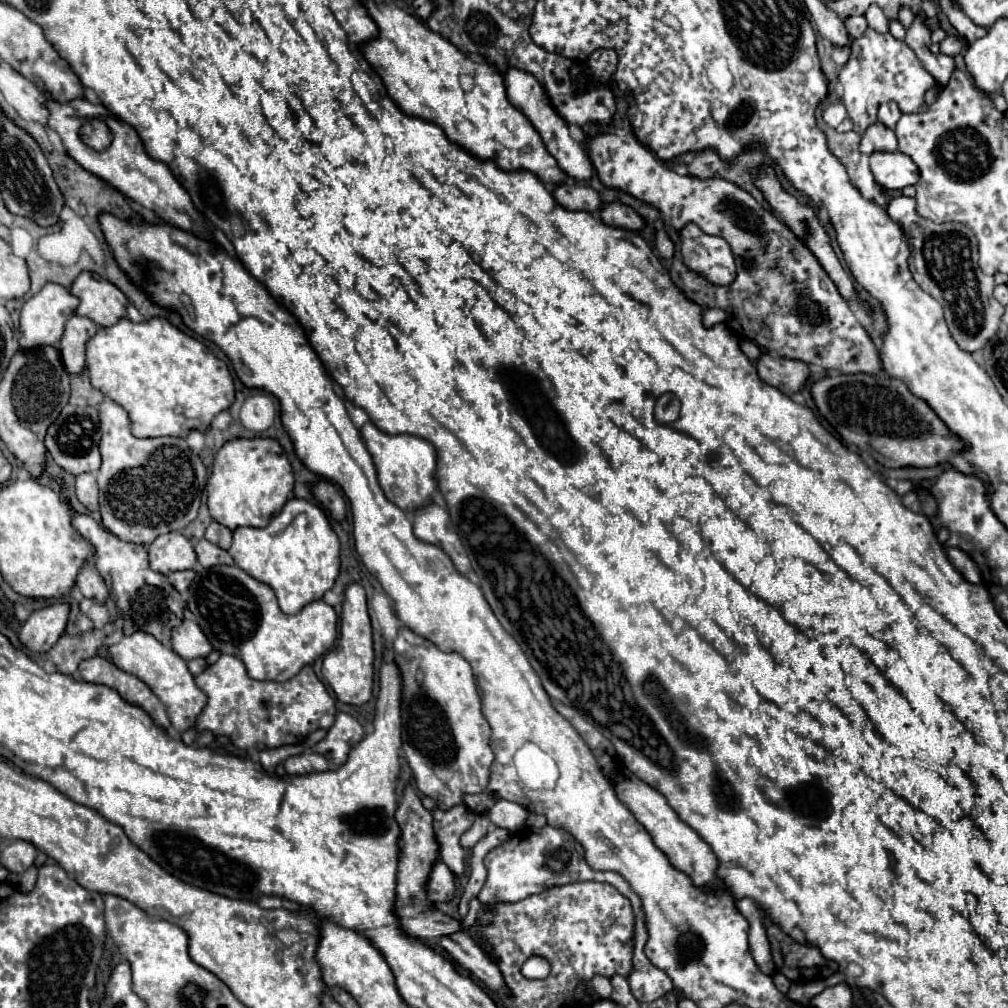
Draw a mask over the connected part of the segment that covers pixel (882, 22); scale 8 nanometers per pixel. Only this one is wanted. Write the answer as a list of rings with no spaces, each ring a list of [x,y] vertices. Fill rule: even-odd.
[[[870,5],[864,17],[868,21],[868,27],[872,27],[874,31],[878,31],[878,33],[888,31],[888,19],[886,19],[886,15],[882,13],[882,9],[878,5]]]

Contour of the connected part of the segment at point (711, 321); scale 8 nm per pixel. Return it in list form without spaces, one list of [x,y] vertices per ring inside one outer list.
[[[708,309],[706,313],[704,313],[704,325],[706,327],[714,327],[716,323],[722,323],[724,321],[724,311],[720,311],[720,309]]]

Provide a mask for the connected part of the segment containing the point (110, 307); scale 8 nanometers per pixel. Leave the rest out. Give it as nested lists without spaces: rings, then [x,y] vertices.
[[[82,271],[74,279],[70,293],[80,299],[76,313],[92,319],[100,327],[110,327],[126,317],[126,295],[116,285],[90,271]]]

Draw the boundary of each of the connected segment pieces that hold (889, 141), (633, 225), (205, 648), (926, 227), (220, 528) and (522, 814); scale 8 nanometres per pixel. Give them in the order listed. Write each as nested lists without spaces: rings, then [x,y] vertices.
[[[874,123],[866,129],[860,143],[860,153],[874,153],[874,151],[896,151],[898,139],[892,129],[888,129],[882,123]]]
[[[608,203],[598,211],[598,215],[602,221],[606,221],[606,225],[618,225],[622,229],[638,231],[644,225],[642,217],[632,207],[622,203]]]
[[[186,619],[178,629],[174,629],[172,647],[186,661],[196,657],[208,657],[214,649],[202,633],[202,629],[198,627],[198,623],[192,619]]]
[[[894,197],[888,203],[888,217],[900,223],[910,245],[910,273],[914,281],[930,293],[944,309],[944,317],[954,341],[964,351],[978,351],[998,331],[1004,307],[992,299],[994,277],[982,273],[978,265],[978,241],[966,223],[948,221],[936,225],[916,213],[914,197]]]
[[[212,521],[212,523],[208,525],[208,529],[206,529],[206,539],[208,539],[210,543],[222,547],[222,549],[228,549],[230,543],[232,543],[232,531],[230,531],[228,527]]]
[[[498,801],[492,811],[488,813],[490,821],[496,825],[496,827],[502,827],[502,829],[508,829],[512,833],[520,831],[526,827],[526,821],[528,821],[528,809],[518,805],[518,803],[512,803],[512,801]]]

